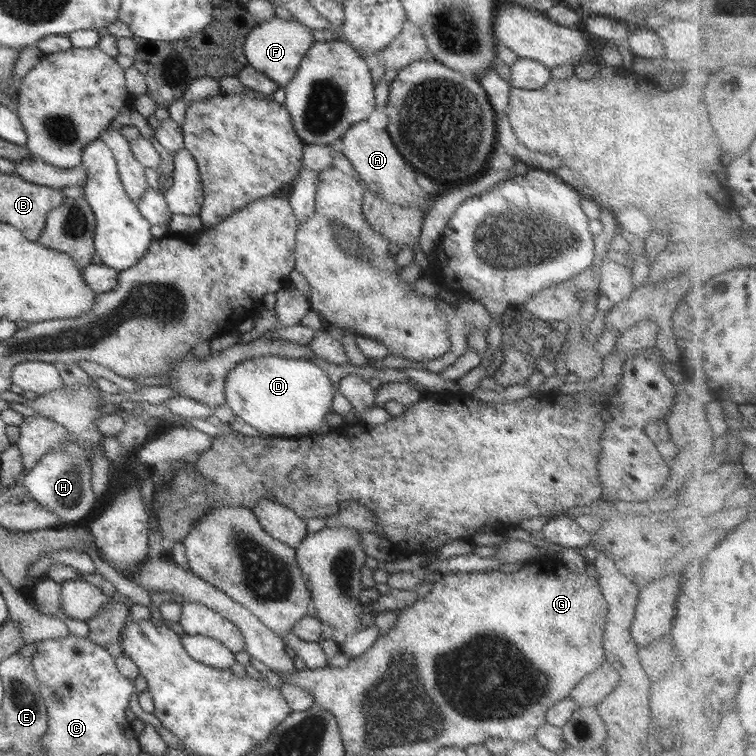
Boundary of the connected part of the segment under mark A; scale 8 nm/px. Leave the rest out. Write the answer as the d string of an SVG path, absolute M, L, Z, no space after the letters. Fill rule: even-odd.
M368 120L352 124L344 132L341 144L341 153L348 158L354 170L358 172L358 179L361 184L367 186L371 192L379 194L383 200L389 204L408 209L415 204L427 200L430 204L433 200L420 185L418 185L418 172L401 154L398 152L396 145L389 138L388 131L380 131L376 127L369 125Z

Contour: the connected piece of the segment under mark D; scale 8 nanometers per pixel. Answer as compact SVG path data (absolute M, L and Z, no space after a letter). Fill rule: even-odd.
M277 355L242 361L228 372L225 381L225 403L235 415L263 434L286 439L319 434L322 420L331 412L336 390L326 372L311 361Z

